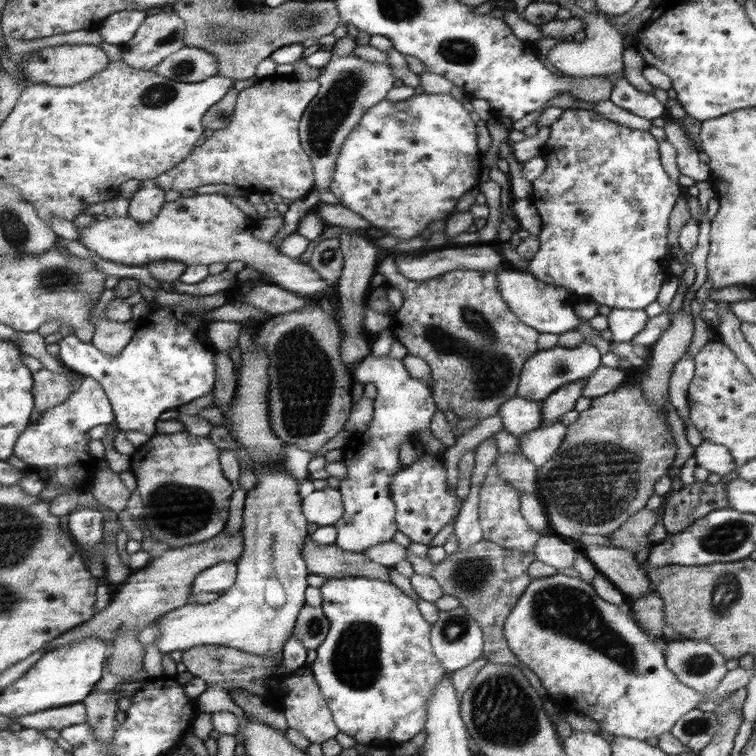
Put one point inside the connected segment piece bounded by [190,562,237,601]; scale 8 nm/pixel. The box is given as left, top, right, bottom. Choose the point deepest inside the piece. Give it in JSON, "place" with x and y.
{"place":[220,578]}

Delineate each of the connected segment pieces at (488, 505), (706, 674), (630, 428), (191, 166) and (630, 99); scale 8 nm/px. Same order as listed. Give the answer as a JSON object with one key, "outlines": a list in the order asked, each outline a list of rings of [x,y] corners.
{"outlines":[[[[496,462],[492,463],[492,467],[488,469],[486,479],[484,479],[482,487],[480,487],[478,498],[479,522],[484,539],[510,550],[533,551],[537,548],[541,535],[538,531],[531,529],[531,526],[526,522],[525,516],[521,514],[521,494],[500,477]]],[[[668,641],[665,659],[668,670],[698,694],[712,694],[727,673],[727,660],[714,645],[704,641]]],[[[625,381],[616,390],[612,390],[608,394],[604,394],[604,396],[599,396],[598,398],[591,398],[590,407],[580,413],[576,422],[567,426],[566,437],[562,440],[560,448],[556,450],[556,454],[550,457],[550,460],[544,466],[538,468],[538,473],[540,473],[538,498],[546,508],[550,530],[553,534],[572,542],[582,534],[602,534],[602,536],[607,536],[607,534],[614,532],[614,529],[625,525],[638,510],[645,509],[649,498],[655,493],[654,485],[658,482],[660,476],[666,474],[668,464],[672,466],[672,462],[676,458],[676,450],[678,449],[676,448],[672,432],[670,432],[670,426],[668,426],[666,416],[659,414],[659,410],[647,402],[644,390],[638,384],[632,385]]],[[[275,74],[274,76],[269,78],[264,78],[263,80],[259,80],[258,82],[254,82],[254,84],[249,88],[244,87],[242,92],[238,94],[234,116],[232,117],[230,124],[222,130],[217,130],[209,133],[208,137],[201,144],[199,144],[197,147],[194,147],[193,152],[190,153],[190,156],[184,162],[181,162],[181,164],[175,166],[173,169],[167,170],[165,173],[159,174],[155,178],[155,182],[157,182],[157,185],[160,186],[161,189],[166,193],[170,192],[170,190],[176,190],[176,192],[180,192],[184,195],[193,193],[195,188],[198,188],[198,186],[204,186],[204,184],[232,184],[232,186],[238,186],[238,188],[249,193],[256,192],[262,194],[278,194],[278,196],[289,198],[292,201],[304,198],[304,196],[306,196],[313,190],[314,173],[313,161],[309,157],[309,155],[305,153],[305,149],[301,145],[300,122],[302,121],[301,118],[304,116],[306,110],[308,110],[308,107],[312,104],[313,99],[320,93],[320,89],[321,83],[318,82],[317,79],[301,80],[295,77],[278,74]]],[[[619,80],[611,93],[611,102],[618,108],[652,121],[667,117],[667,108],[656,96],[636,90],[627,80]]]]}

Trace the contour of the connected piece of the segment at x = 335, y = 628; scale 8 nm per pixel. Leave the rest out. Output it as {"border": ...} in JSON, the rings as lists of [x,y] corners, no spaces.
{"border":[[[328,578],[324,580],[324,584],[320,586],[320,591],[322,595],[321,609],[324,616],[329,620],[330,628],[328,634],[326,634],[324,640],[316,650],[316,660],[314,660],[310,669],[314,673],[314,678],[317,679],[321,693],[328,701],[337,727],[340,728],[344,734],[352,736],[356,742],[372,747],[388,749],[412,740],[416,734],[425,729],[427,704],[429,704],[429,700],[431,700],[431,696],[433,696],[437,684],[439,684],[445,677],[445,674],[447,674],[447,670],[433,650],[433,625],[424,620],[421,610],[415,601],[391,582],[372,580],[372,578]]]}

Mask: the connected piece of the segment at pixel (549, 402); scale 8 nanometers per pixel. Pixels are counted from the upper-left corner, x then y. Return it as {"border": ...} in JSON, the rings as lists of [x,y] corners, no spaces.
{"border":[[[577,380],[549,394],[541,404],[541,426],[557,423],[563,414],[574,409],[584,383],[584,380]]]}

